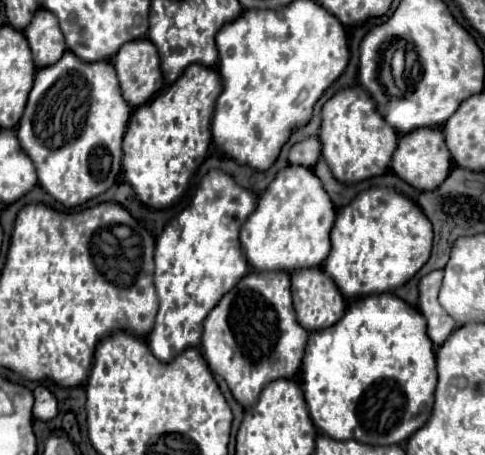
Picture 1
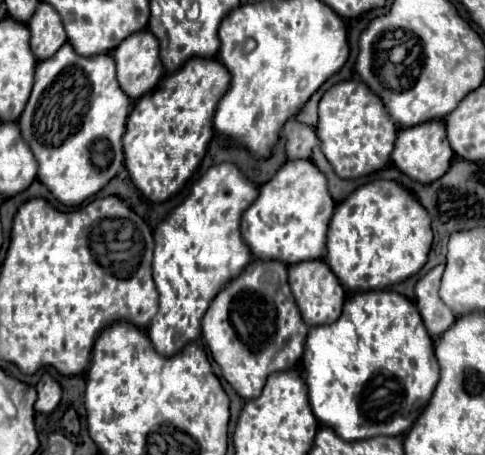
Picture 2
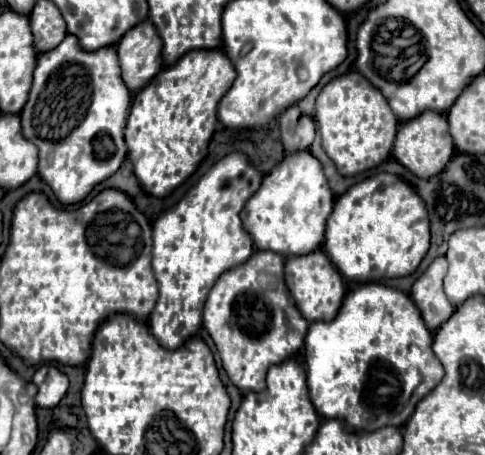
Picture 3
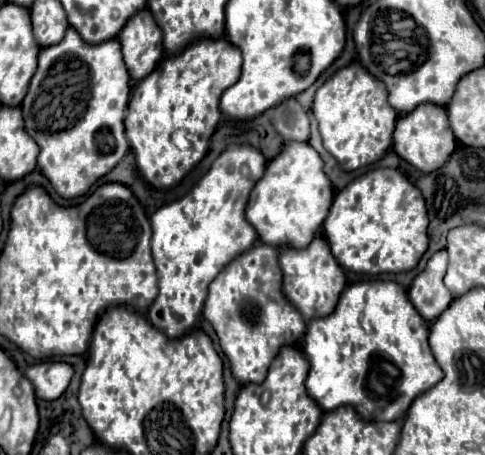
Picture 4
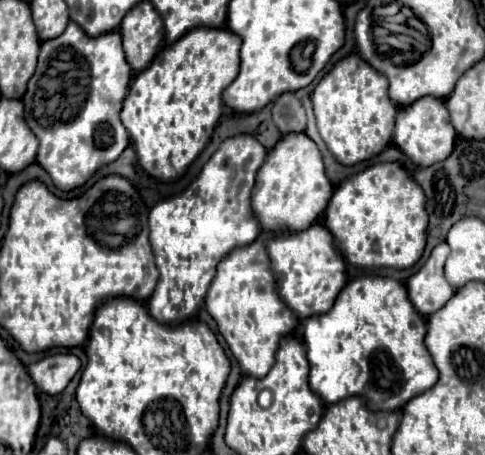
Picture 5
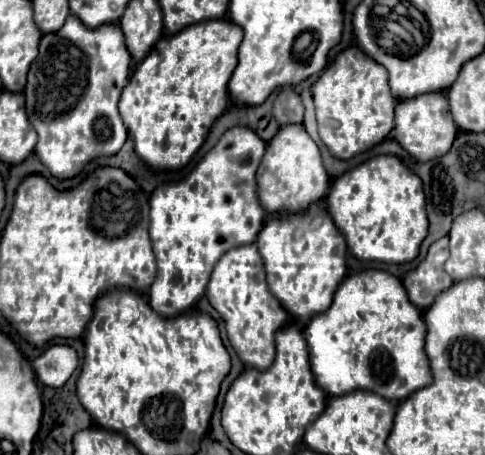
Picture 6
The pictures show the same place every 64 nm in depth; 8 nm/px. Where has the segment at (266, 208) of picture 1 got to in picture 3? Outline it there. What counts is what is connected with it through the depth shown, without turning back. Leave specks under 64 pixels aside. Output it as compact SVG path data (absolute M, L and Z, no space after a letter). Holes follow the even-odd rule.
M290 152L264 176L260 188L242 210L244 228L250 232L258 250L272 250L282 256L308 254L324 242L326 218L334 206L334 194L322 172L320 160L308 152Z

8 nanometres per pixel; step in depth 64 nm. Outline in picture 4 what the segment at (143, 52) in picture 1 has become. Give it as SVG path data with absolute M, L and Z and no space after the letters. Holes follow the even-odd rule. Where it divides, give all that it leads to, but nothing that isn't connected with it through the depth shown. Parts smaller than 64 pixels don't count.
M144 8L144 12L136 12L136 16L128 20L118 34L118 40L124 54L124 64L134 80L148 76L164 56L162 30L148 8Z

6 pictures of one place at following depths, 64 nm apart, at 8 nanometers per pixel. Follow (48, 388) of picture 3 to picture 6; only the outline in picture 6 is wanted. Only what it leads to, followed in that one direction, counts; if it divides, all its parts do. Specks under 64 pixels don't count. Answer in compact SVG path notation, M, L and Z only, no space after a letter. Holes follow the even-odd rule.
M54 344L46 352L42 352L32 362L32 366L34 366L34 372L42 384L60 388L70 378L70 374L76 370L78 356L72 346Z

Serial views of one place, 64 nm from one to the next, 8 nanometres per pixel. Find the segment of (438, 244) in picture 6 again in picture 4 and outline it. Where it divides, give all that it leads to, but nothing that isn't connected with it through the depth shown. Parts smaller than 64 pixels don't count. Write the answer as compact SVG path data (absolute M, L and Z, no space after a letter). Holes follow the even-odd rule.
M438 250L426 264L426 268L412 280L408 290L414 308L422 314L424 320L432 322L448 308L452 294L444 286L444 274L448 266L446 250Z

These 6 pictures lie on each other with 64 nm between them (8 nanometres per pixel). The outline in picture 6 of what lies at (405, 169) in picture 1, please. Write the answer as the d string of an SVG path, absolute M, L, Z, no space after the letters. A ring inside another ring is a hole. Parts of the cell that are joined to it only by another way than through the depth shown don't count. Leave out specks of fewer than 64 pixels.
M426 92L424 96L414 96L412 100L400 100L396 104L396 126L392 138L420 162L446 154L456 138L456 132L458 128L452 120L444 92Z

